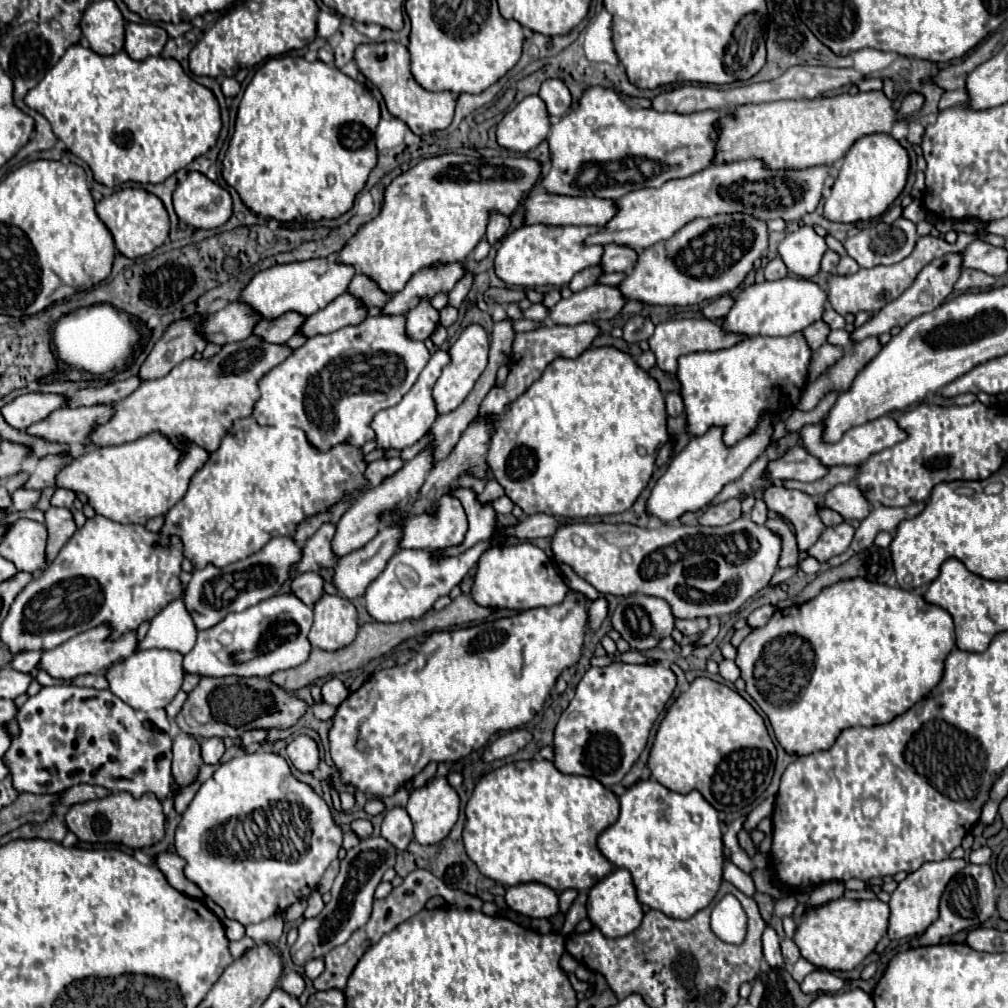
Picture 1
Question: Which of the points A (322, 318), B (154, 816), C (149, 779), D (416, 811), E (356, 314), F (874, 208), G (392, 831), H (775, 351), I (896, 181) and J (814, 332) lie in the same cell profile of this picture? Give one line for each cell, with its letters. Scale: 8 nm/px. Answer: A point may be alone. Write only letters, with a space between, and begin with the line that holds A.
A E
B
C
D
F I
G
H
J

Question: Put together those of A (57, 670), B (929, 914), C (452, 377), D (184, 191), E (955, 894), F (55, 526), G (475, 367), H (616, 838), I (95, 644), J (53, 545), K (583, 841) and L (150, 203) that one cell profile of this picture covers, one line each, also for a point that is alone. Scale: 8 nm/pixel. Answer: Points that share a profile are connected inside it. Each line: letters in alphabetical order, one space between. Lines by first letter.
A I
B
C G
D
E
F J
H
K
L

